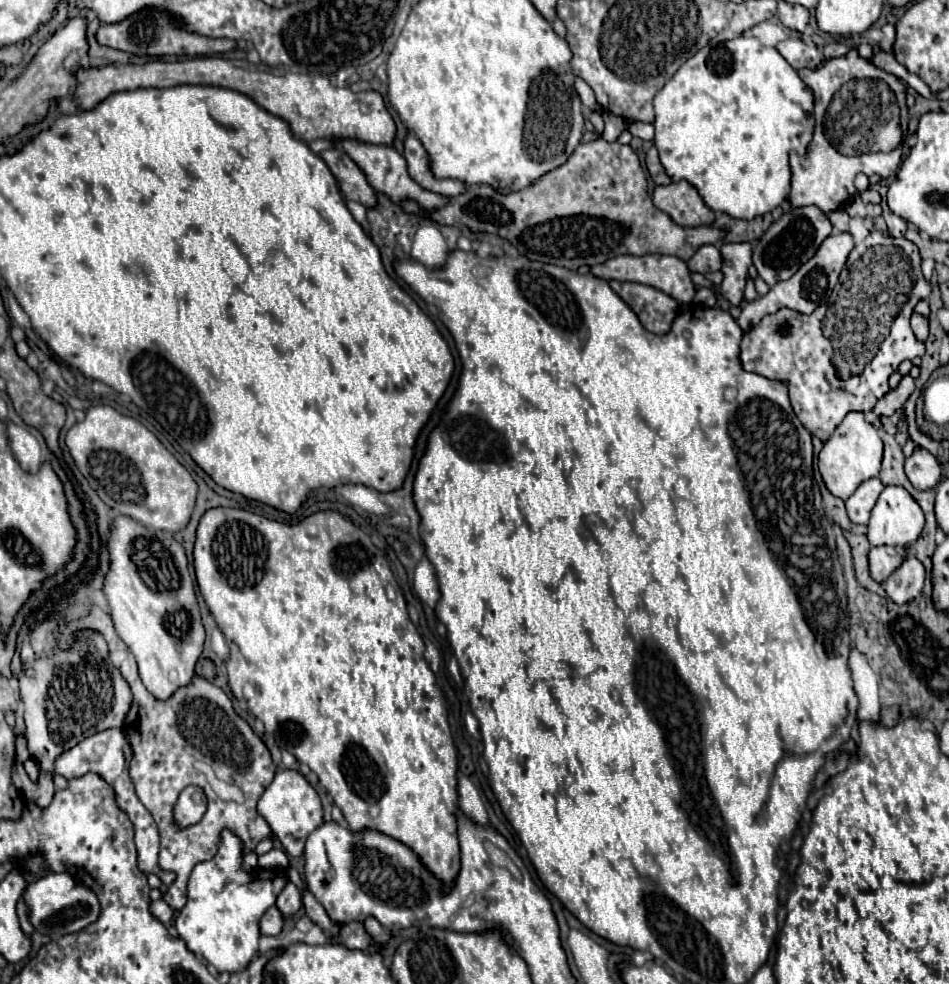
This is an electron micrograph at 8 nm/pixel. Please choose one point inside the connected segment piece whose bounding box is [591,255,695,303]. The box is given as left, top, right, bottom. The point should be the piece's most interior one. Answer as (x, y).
(668, 274)

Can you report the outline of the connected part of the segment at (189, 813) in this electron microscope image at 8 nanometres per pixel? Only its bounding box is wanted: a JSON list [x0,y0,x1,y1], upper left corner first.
[173,785,207,827]

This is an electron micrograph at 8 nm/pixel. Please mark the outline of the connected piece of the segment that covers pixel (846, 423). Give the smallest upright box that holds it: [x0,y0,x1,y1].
[819,413,883,499]

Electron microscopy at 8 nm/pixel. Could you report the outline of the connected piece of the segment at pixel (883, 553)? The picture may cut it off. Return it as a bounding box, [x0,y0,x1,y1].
[869,547,903,583]

